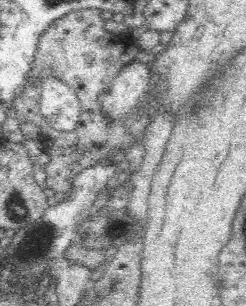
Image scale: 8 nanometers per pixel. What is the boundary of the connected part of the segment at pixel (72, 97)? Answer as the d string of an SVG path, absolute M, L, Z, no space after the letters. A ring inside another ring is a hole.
M47 77L47 79L39 81L37 85L41 89L41 103L39 105L41 105L40 112L44 121L53 127L55 133L73 131L79 125L79 113L81 113L77 93L71 87L67 86L66 83L55 77Z

